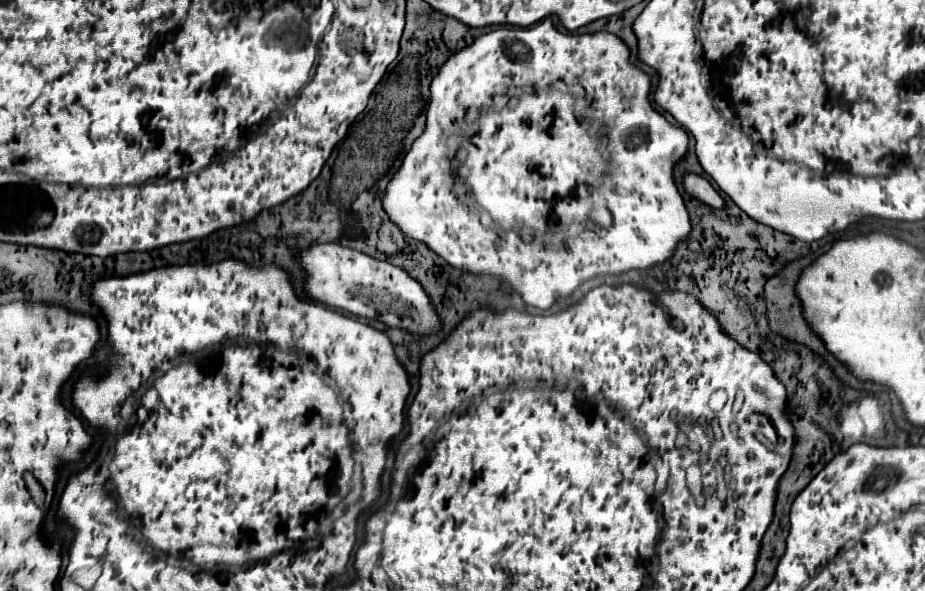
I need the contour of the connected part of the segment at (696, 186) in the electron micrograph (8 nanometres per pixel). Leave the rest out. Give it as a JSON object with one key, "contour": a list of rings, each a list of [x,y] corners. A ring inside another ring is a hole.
{"contour":[[[690,173],[690,175],[684,177],[684,187],[686,187],[686,191],[688,191],[690,195],[694,195],[696,199],[708,203],[710,207],[714,207],[714,209],[724,209],[724,199],[720,197],[720,193],[718,193],[704,177]]]}

